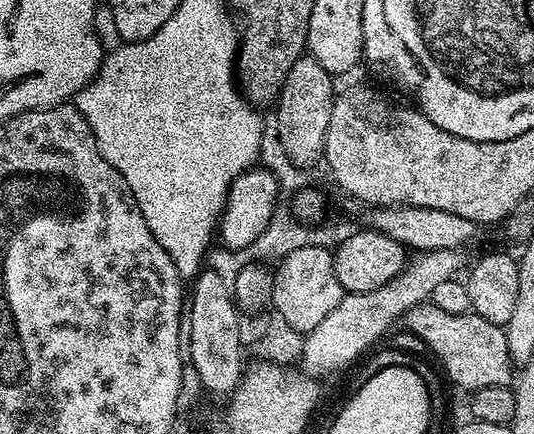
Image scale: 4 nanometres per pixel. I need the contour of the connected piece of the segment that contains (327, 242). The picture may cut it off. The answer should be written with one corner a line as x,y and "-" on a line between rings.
283,198
276,203
273,216
270,218
269,224
265,230
261,232
260,236
253,240
252,245
247,245
243,249
228,250
226,248
219,248
219,251
215,251
210,255
209,264
210,267
222,274
236,274
244,269
244,267
258,263
267,262
269,258
282,258
288,255
289,252
297,251
298,248
303,247
317,247
325,246
328,248
334,248
339,246
350,236
353,236
356,232
356,223
343,221
330,222
330,220
324,221
322,224
307,225
302,223
295,217
294,205
290,199

